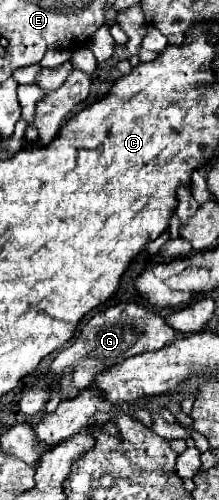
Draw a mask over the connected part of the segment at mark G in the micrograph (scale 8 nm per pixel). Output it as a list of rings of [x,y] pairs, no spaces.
[[[134,302],[110,306],[110,308],[94,314],[90,318],[90,322],[86,326],[82,326],[80,336],[74,340],[74,344],[64,348],[54,358],[50,370],[40,378],[38,386],[22,392],[18,408],[26,418],[38,418],[44,412],[44,406],[48,404],[48,400],[54,392],[52,384],[60,384],[58,394],[64,400],[72,400],[82,390],[86,390],[96,380],[96,376],[102,374],[106,368],[122,362],[130,356],[164,348],[174,338],[176,338],[174,328],[170,328],[160,314],[148,310],[140,304],[134,304]]]

